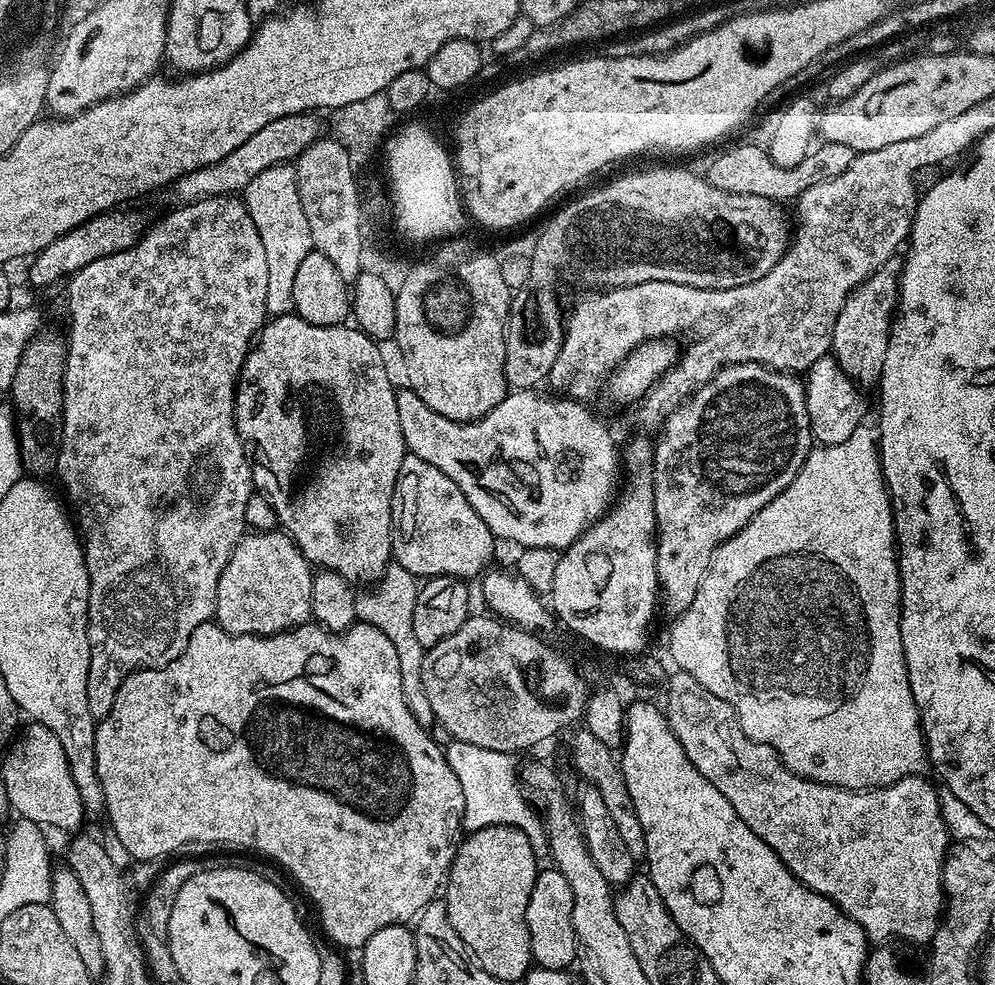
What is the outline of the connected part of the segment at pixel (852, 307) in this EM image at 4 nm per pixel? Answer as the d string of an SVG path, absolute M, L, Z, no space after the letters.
M899 259L887 260L876 273L846 298L838 318L834 322L831 355L835 356L838 366L857 385L875 385L880 378L882 362L886 358L888 334L900 298L900 273L902 264Z

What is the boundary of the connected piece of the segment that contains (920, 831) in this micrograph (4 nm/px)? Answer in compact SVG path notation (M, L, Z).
M679 670L673 673L666 680L666 715L670 730L674 730L674 738L682 742L682 750L686 750L686 758L694 762L694 770L723 794L726 802L734 806L738 818L782 858L801 884L832 900L854 918L869 941L909 940L912 944L927 945L938 930L946 907L940 879L944 855L950 847L950 833L942 818L938 788L924 780L923 775L907 776L886 788L867 790L835 788L802 778L786 767L773 748L755 744L745 734L730 702L718 698L718 694L710 694L710 690L694 682L690 674Z

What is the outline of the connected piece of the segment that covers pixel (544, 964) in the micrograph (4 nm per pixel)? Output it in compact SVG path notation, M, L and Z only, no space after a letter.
M555 866L537 871L534 890L530 890L530 902L526 906L526 926L530 930L532 959L541 968L571 969L576 964L576 935L574 934L574 890Z

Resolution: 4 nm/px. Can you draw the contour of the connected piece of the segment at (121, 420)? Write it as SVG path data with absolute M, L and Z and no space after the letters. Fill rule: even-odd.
M239 195L206 197L204 200L192 203L181 203L174 208L176 209L169 216L162 217L153 228L151 225L134 246L130 246L118 254L110 254L106 258L98 258L94 262L90 262L90 266L82 266L82 270L72 273L67 281L67 284L69 283L68 332L66 331L68 357L64 367L64 433L62 434L62 446L60 447L60 457L56 463L55 475L57 477L60 476L65 490L68 491L69 498L72 499L73 505L71 504L71 507L74 509L74 516L78 521L78 532L84 545L84 561L88 567L88 577L90 578L90 594L88 595L90 674L86 678L86 702L90 702L90 714L97 718L103 718L110 710L110 706L114 706L114 698L118 694L118 686L122 686L122 682L131 672L136 672L139 668L161 668L170 662L174 662L174 658L178 658L178 654L182 654L182 650L186 650L186 642L190 642L190 634L194 634L194 630L198 630L198 626L209 623L215 617L218 578L222 578L222 570L226 570L226 562L230 558L230 554L236 548L236 543L240 541L240 537L245 535L244 515L246 514L246 502L254 495L252 466L249 457L244 451L244 443L240 441L240 435L236 433L236 385L240 382L240 371L244 365L245 358L248 357L248 350L252 347L260 329L264 327L268 316L268 311L266 310L266 249L262 247L262 238L258 234L258 226L254 226L254 218L250 218L248 207L244 205L243 199Z

